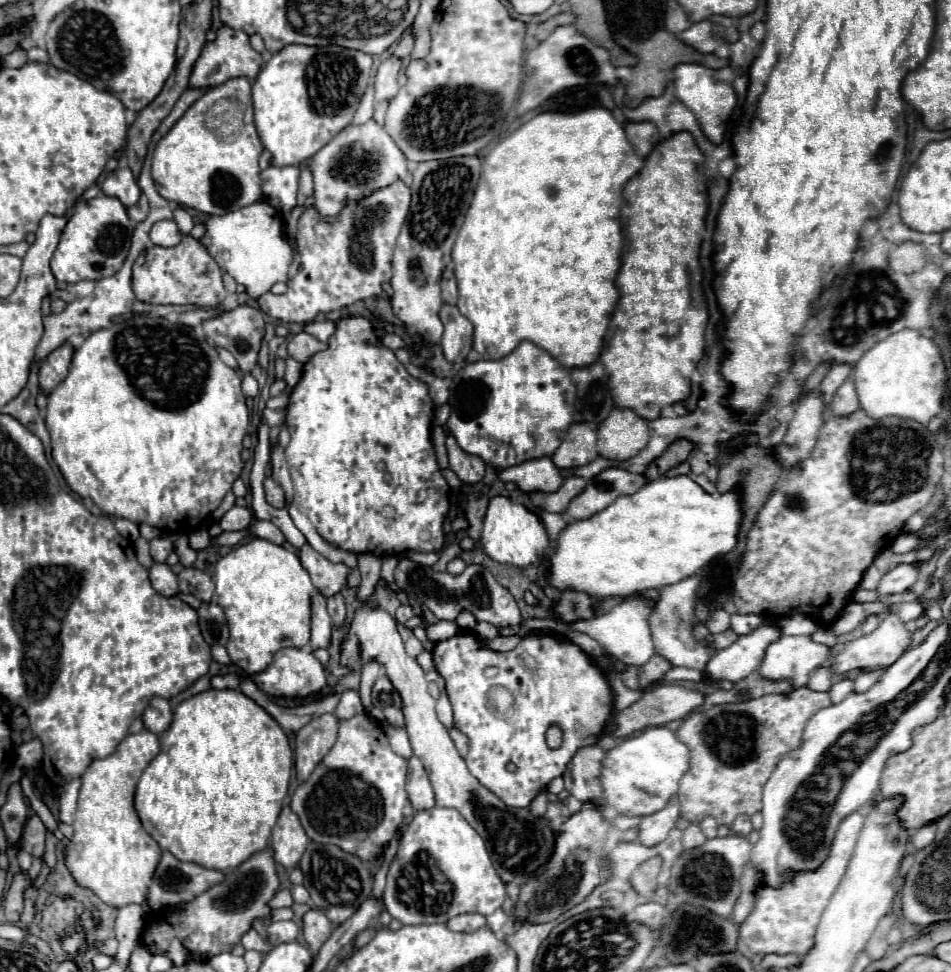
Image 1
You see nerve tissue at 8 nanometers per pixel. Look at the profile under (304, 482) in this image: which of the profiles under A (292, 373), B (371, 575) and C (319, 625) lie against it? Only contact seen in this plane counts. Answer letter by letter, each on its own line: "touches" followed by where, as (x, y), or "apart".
A: touches (298, 381)
B: touches (371, 554)
C: apart

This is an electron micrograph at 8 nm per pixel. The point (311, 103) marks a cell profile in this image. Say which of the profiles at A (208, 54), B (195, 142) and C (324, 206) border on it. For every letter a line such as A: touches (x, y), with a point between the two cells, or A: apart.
A: touches (260, 70)
B: touches (260, 140)
C: touches (328, 141)

